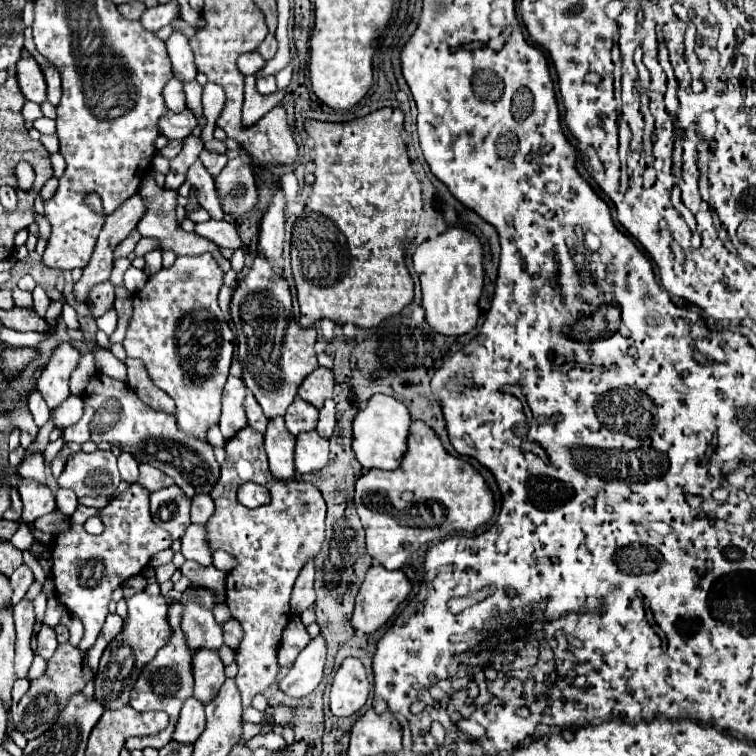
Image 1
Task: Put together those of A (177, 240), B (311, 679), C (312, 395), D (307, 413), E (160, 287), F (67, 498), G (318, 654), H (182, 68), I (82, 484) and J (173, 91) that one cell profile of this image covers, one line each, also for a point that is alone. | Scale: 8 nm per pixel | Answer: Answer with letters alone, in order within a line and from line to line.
A
B G
C
D
E
F
H
I
J

